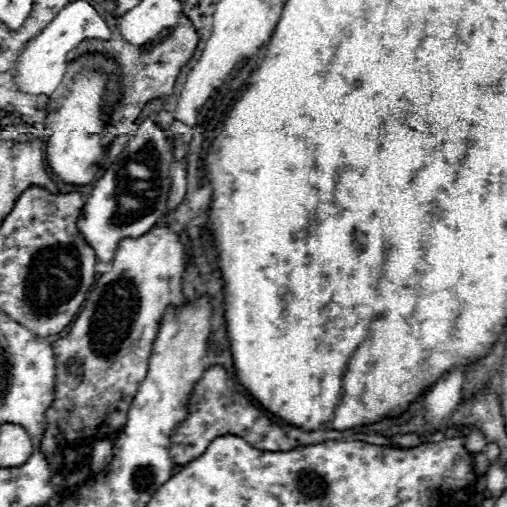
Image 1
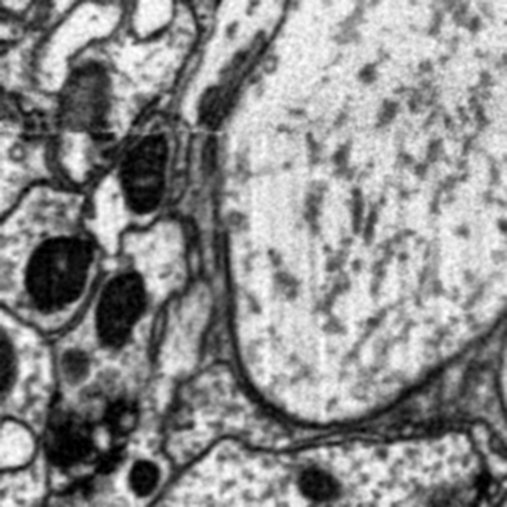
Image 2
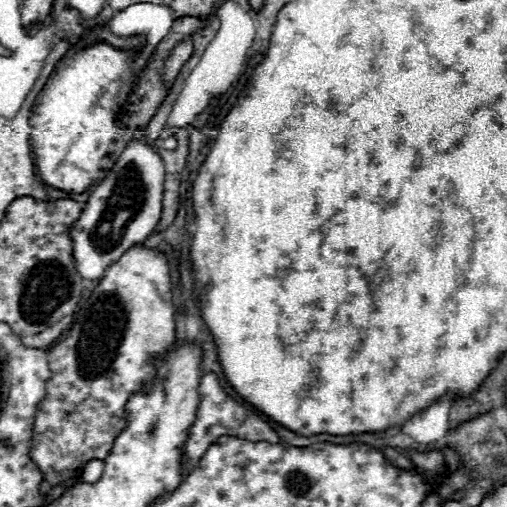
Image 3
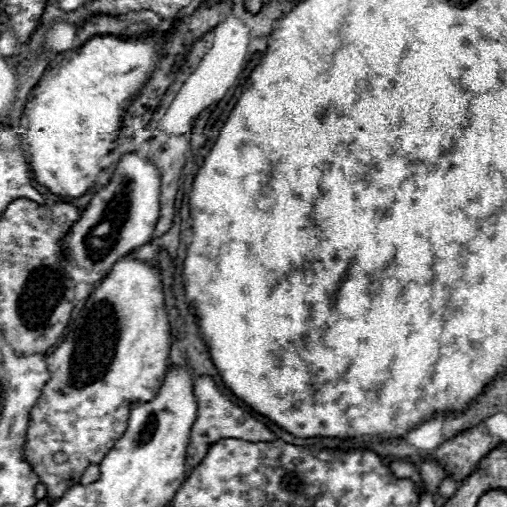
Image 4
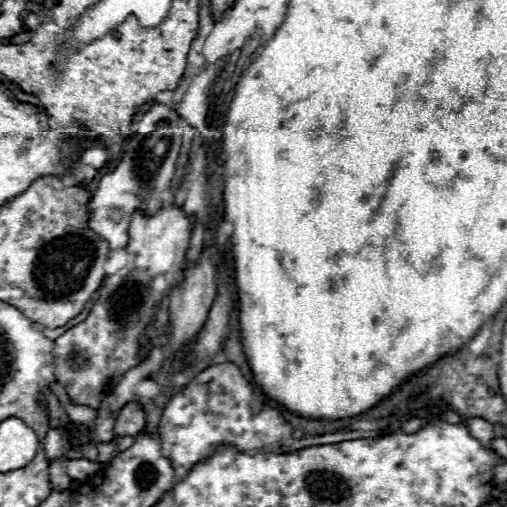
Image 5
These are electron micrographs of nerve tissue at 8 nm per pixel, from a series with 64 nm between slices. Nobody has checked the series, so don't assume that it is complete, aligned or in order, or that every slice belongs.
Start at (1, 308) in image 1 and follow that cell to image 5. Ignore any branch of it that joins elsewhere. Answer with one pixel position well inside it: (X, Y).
(38, 253)

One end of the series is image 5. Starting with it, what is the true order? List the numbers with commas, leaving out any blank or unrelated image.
5, 2, 1, 3, 4

